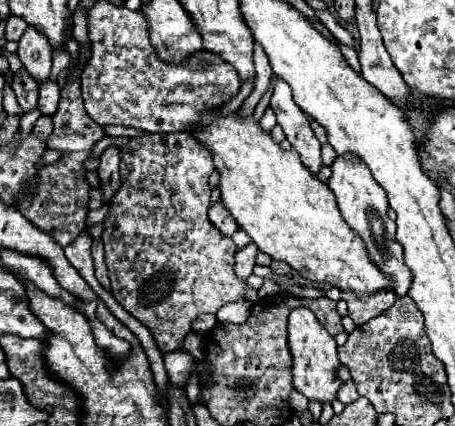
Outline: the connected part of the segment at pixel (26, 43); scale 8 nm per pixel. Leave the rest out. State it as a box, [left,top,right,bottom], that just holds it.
[17,26,53,82]

